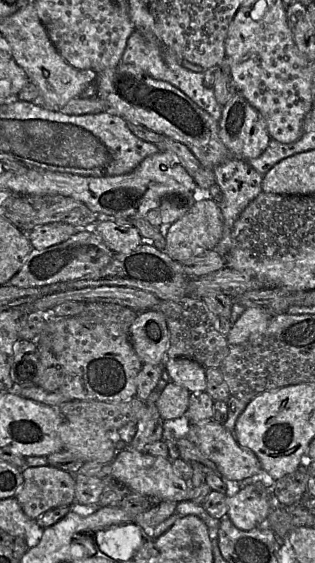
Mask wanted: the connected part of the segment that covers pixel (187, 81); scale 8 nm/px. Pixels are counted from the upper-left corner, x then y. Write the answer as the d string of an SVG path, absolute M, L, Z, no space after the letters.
M134 31L127 41L121 62L133 65L152 78L166 81L175 86L219 123L223 106L217 102L213 88L204 85L204 73L192 72L180 66L177 56L171 50L165 50L159 42L150 41L140 32Z

